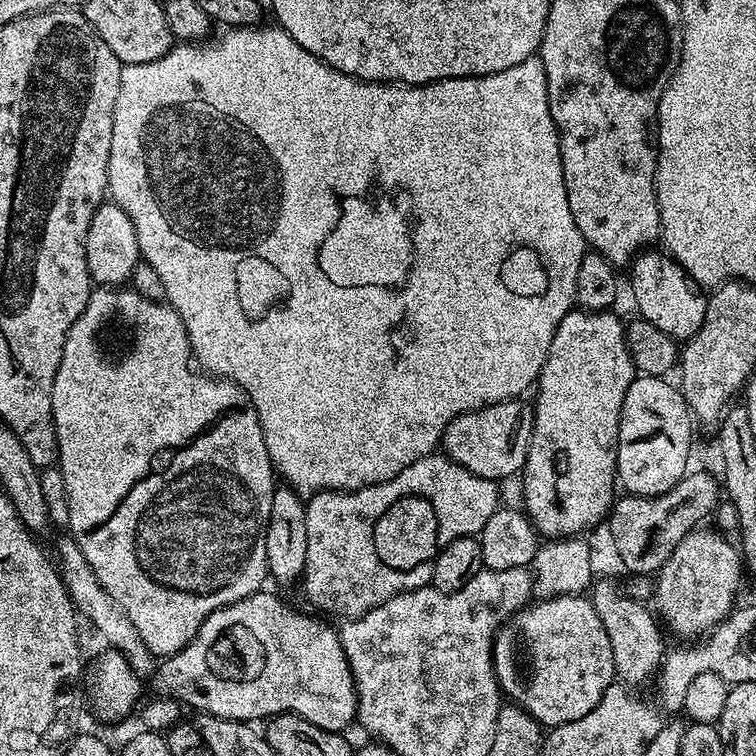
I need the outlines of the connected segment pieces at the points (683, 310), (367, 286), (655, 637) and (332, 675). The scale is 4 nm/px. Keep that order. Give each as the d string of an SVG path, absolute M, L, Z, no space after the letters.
M645 250L632 261L632 300L636 303L639 319L658 326L662 334L670 334L677 342L687 342L698 334L706 318L709 297L705 289L691 280L688 272L673 260L667 251Z
M232 26L221 31L224 33L217 40L209 39L203 46L197 46L192 42L180 42L154 62L126 64L121 67L120 93L112 111L112 141L106 192L111 203L126 210L130 222L134 222L140 259L143 263L154 266L155 273L162 278L164 300L171 304L186 326L193 361L213 378L233 380L235 384L242 386L242 390L246 390L246 394L252 400L254 410L260 419L266 450L272 459L275 475L302 498L311 498L318 492L356 492L359 488L390 482L390 478L398 478L398 474L402 474L406 466L414 466L414 462L418 462L424 456L433 455L444 439L446 426L454 418L467 412L476 412L488 404L523 397L523 392L527 388L529 391L535 385L546 362L550 342L554 342L554 334L562 318L566 318L566 314L573 311L576 304L578 266L582 266L586 245L582 238L582 230L578 230L578 222L574 222L574 214L570 214L570 202L564 185L564 167L560 157L560 131L556 129L556 123L550 114L548 79L539 55L526 58L526 62L518 62L518 66L510 66L510 70L502 70L498 74L459 76L449 80L436 80L433 84L386 84L342 74L314 54L310 54L310 50L298 46L298 42L290 38L285 28L264 27Z
M597 579L590 589L590 599L602 618L602 626L606 626L606 638L610 638L610 650L614 650L617 677L628 686L637 686L651 676L653 679L666 655L664 640L660 637L662 628L653 609L647 603L630 598L627 591L612 580Z
M267 590L210 613L196 637L182 651L159 661L154 680L159 695L171 696L181 705L197 708L197 713L223 720L257 722L279 716L281 712L292 712L322 730L338 733L348 730L344 728L356 720L356 683L342 650L339 631L320 620L311 620L306 613L283 604Z

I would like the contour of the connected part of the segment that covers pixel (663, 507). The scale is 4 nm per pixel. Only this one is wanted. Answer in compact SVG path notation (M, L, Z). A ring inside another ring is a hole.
M695 470L689 471L686 475L684 475L679 482L675 484L673 488L670 490L666 490L660 496L634 496L631 494L624 494L613 503L610 509L610 515L607 517L606 525L608 524L608 532L612 535L612 544L616 547L616 552L620 555L620 560L625 564L629 569L627 570L629 573L635 574L637 576L652 576L653 574L659 573L660 567L663 566L668 559L670 558L670 554L674 550L674 546L678 546L678 542L682 542L682 538L686 538L686 534L690 534L691 532L696 531L697 528L701 527L705 523L704 520L708 515L711 514L712 511L716 508L716 503L719 502L721 496L722 500L722 488L718 483L717 477L716 480L711 476L708 472L695 472Z

